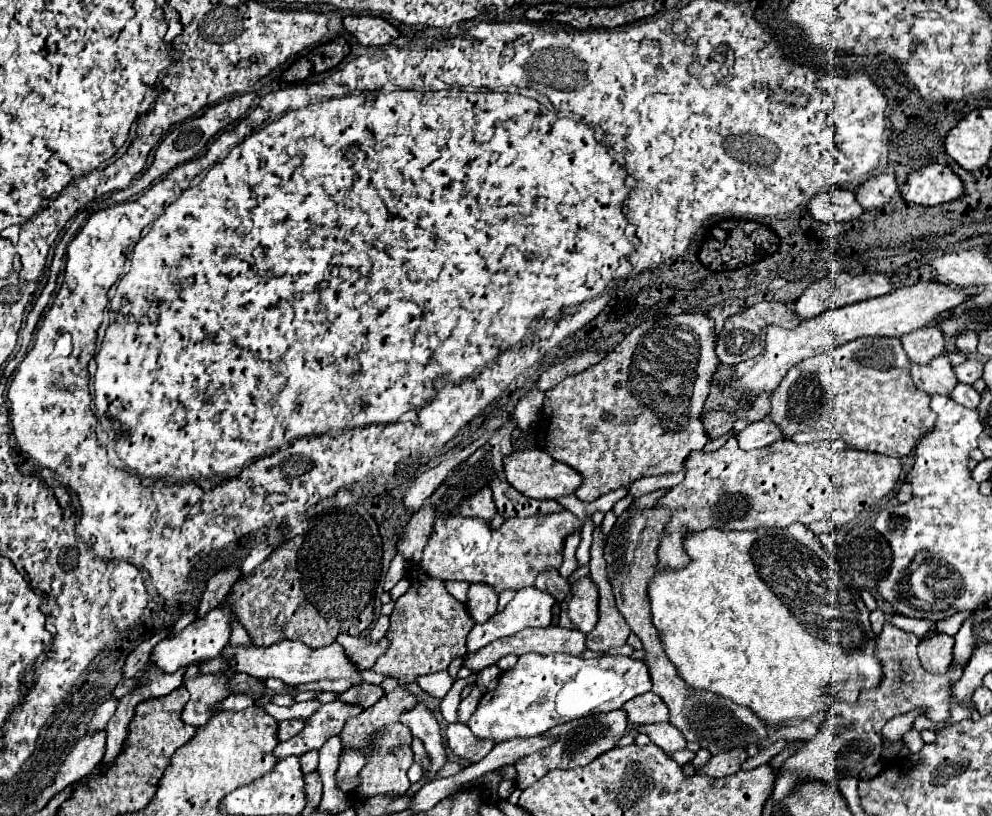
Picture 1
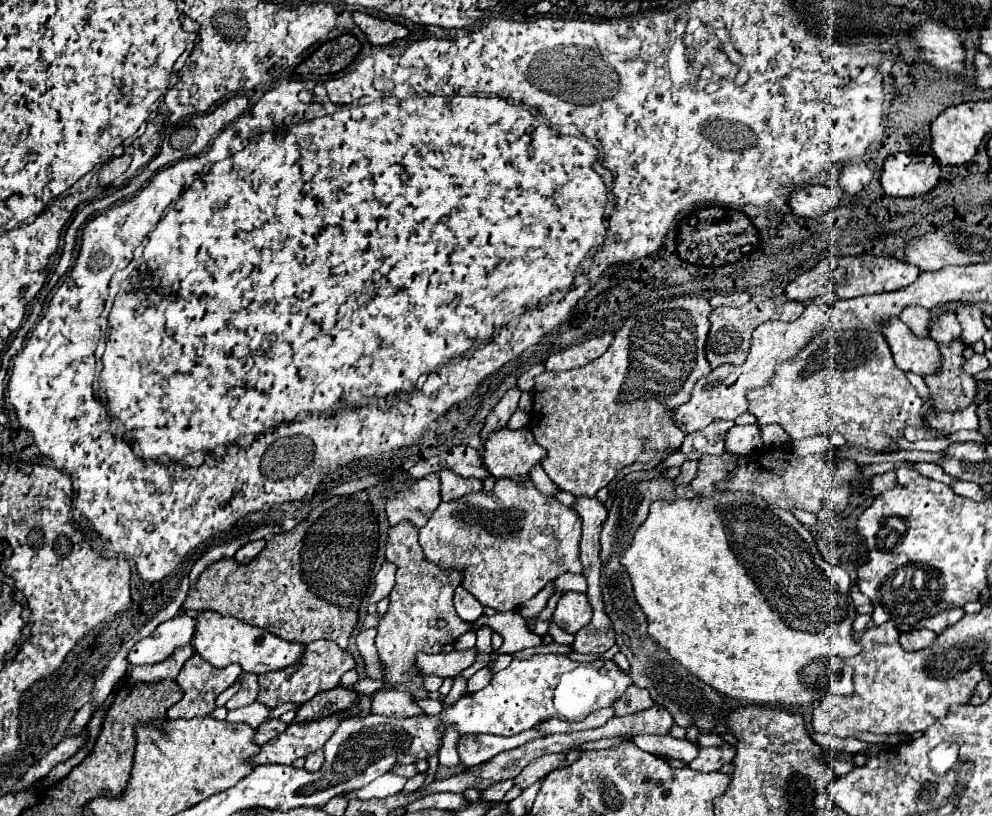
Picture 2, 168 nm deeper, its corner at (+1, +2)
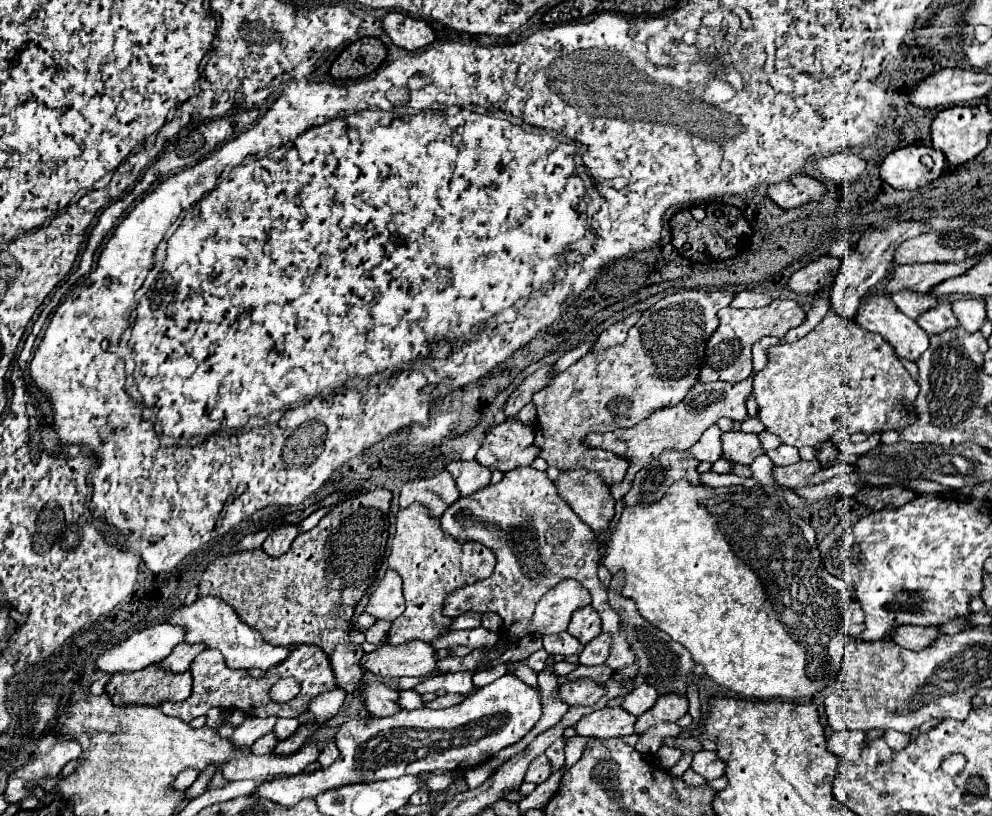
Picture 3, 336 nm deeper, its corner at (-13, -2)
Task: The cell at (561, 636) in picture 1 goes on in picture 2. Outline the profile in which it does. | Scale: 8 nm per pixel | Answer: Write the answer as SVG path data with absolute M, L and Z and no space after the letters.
M466 649L466 651L452 651L452 653L436 653L428 655L418 651L416 655L416 667L420 677L428 675L438 675L438 677L454 677L462 673L466 667L470 667L476 659L476 649Z

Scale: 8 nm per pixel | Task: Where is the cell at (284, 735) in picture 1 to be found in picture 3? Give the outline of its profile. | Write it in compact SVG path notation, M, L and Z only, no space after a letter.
M268 733L264 737L260 737L254 745L252 745L252 753L254 755L272 755L274 747L280 743L280 739L274 733Z

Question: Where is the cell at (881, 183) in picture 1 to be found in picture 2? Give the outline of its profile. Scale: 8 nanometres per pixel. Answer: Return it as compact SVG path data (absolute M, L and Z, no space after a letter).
M848 163L838 171L838 185L848 195L856 195L870 181L872 181L872 171L864 163Z

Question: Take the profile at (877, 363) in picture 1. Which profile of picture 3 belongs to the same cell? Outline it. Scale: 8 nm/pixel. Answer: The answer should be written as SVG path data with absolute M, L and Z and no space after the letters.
M828 311L828 313L826 313L826 317L824 317L824 319L822 319L822 323L818 323L818 325L816 325L816 329L812 329L812 331L810 331L810 333L808 333L808 335L806 335L806 337L802 337L802 339L800 339L800 341L794 341L794 343L784 343L784 345L776 345L776 346L772 346L772 347L770 347L770 349L768 349L768 357L770 357L770 361L768 361L768 365L766 365L766 367L764 367L764 369L762 369L762 371L760 371L760 373L758 373L758 375L756 375L756 377L754 377L754 399L756 399L756 403L758 403L758 417L760 417L760 421L762 421L762 423L764 423L764 425L766 425L766 429L768 429L768 431L770 431L770 433L776 433L776 435L780 435L780 439L782 439L782 443L786 443L786 445L794 445L794 447L796 447L796 448L797 448L797 449L798 449L798 450L799 450L799 455L800 455L800 449L802 449L802 447L817 447L817 445L820 445L820 443L824 443L824 441L830 441L830 439L832 439L832 435L834 435L834 433L836 433L836 429L842 429L842 427L848 427L848 429L850 429L850 431L852 431L852 433L864 433L864 435L866 435L866 437L870 437L870 435L874 435L874 433L884 433L884 431L890 431L890 429L904 429L904 427L908 427L908 425L912 425L912 423L914 423L914 421L916 421L916 415L912 415L912 413L910 413L910 411L908 411L908 409L906 409L906 407L904 407L904 401L914 401L914 399L916 399L916 395L918 395L918 387L916 387L916 381L914 381L914 379L912 379L912 377L910 377L910 373L908 373L908 371L906 371L906 367L904 367L904 365L902 365L902 363L900 363L900 359L898 359L898 355L896 355L896 353L894 353L894 349L892 349L892 345L890 345L890 343L888 343L888 341L884 341L884 337L882 337L882 335L876 335L876 333L870 333L870 331L864 331L864 329L862 329L862 327L858 327L858 323L856 323L856 321L846 321L846 319L840 319L840 315L836 315L836 313L834 313L834 311Z

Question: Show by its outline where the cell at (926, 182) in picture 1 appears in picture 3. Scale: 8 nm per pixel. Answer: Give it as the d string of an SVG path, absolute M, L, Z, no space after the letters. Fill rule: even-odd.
M912 145L912 147L904 147L904 149L890 153L880 167L880 177L898 191L914 191L938 179L944 169L946 169L946 159L942 151L932 149L932 147ZM922 155L934 157L936 165L932 171L920 163Z

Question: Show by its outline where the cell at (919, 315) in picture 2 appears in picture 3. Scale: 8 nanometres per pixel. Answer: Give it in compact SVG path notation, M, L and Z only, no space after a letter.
M908 289L899 291L891 297L892 301L896 303L896 307L898 307L904 315L908 315L910 319L918 319L924 311L928 311L928 309L932 309L932 307L938 305L938 299L932 297L929 293L916 293L908 291Z

